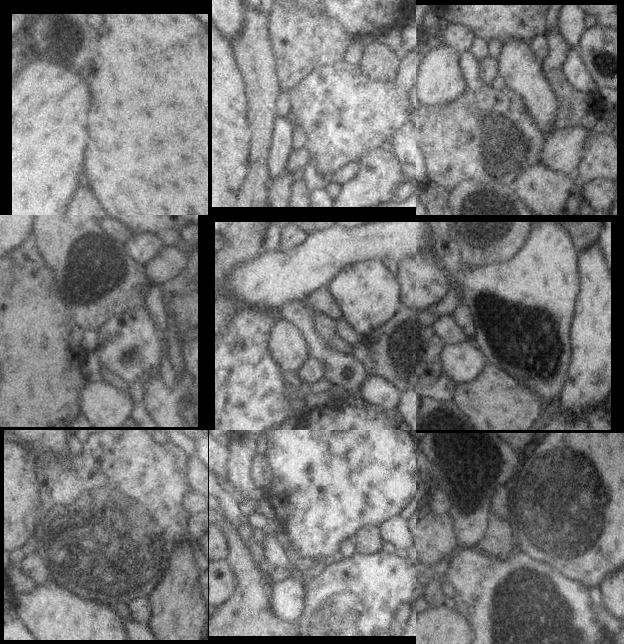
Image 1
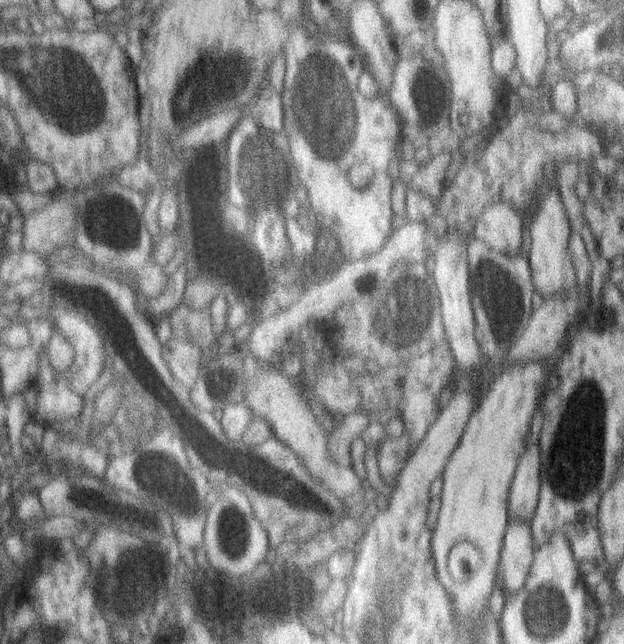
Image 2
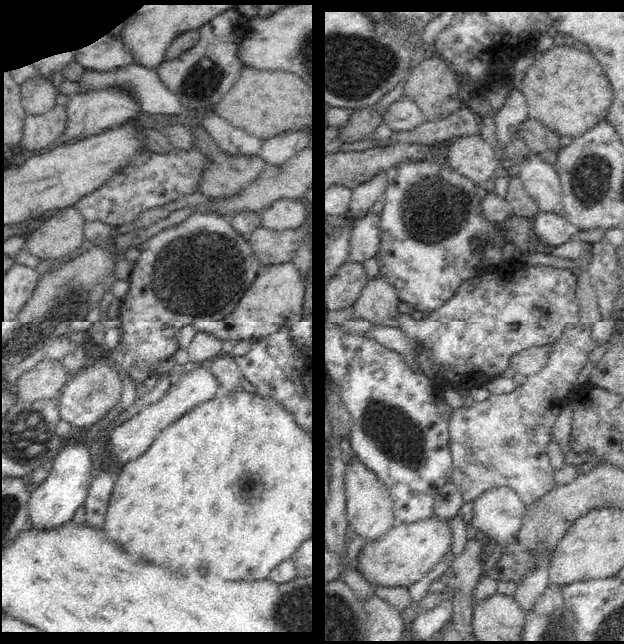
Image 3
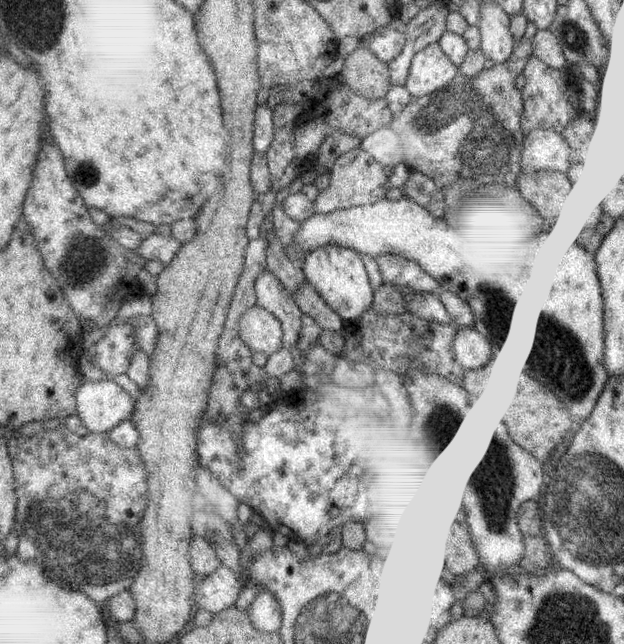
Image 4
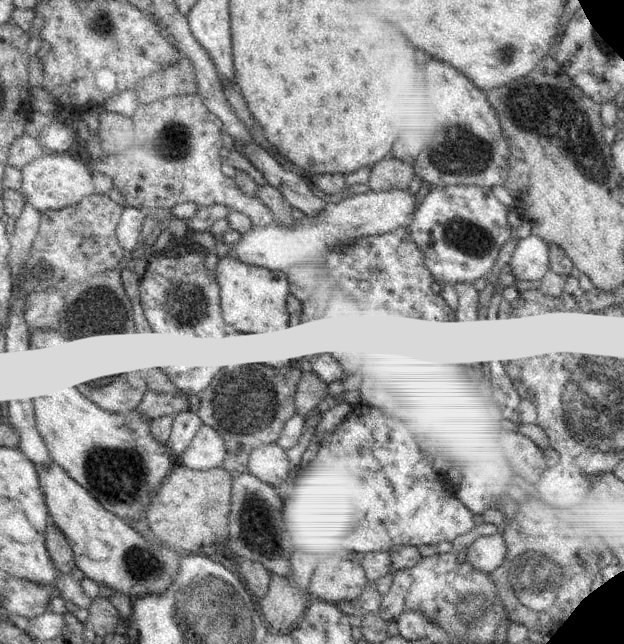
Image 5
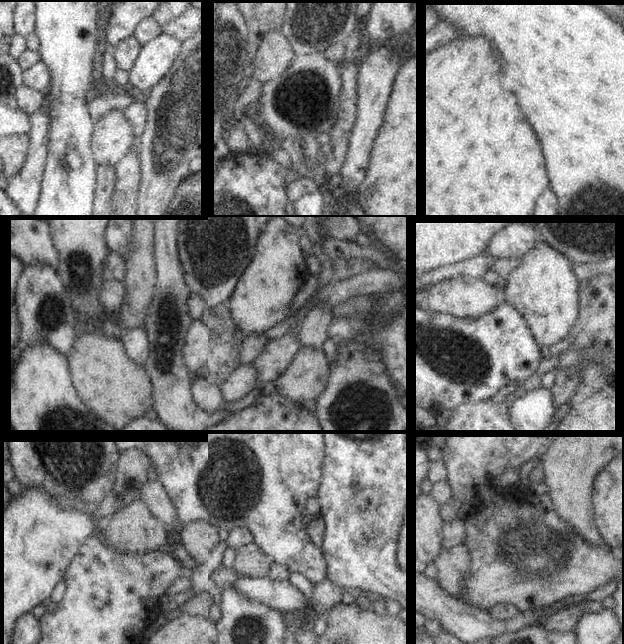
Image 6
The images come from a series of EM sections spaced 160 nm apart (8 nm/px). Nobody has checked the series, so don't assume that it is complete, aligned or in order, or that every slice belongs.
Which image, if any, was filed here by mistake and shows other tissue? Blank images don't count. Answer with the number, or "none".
2

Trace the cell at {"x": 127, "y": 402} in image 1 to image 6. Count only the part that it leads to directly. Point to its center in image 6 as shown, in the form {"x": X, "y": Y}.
{"x": 528, "y": 414}

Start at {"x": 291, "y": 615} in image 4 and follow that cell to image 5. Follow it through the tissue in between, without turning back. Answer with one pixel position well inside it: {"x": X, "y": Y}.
{"x": 464, "y": 601}

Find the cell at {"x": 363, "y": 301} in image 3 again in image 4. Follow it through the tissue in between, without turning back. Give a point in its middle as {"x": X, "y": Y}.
{"x": 258, "y": 327}

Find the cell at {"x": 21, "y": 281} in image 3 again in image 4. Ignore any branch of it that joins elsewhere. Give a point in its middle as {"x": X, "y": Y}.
{"x": 429, "y": 71}

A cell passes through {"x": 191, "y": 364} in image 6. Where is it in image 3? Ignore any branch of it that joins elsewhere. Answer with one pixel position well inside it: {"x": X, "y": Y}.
{"x": 285, "y": 215}

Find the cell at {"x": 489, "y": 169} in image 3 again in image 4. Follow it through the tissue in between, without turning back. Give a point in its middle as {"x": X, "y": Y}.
{"x": 454, "y": 541}

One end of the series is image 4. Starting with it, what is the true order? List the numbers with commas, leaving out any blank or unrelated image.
4, 1, 5, 6, 3

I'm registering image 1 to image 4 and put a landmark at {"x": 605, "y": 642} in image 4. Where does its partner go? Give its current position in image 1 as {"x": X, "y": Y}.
{"x": 572, "y": 632}

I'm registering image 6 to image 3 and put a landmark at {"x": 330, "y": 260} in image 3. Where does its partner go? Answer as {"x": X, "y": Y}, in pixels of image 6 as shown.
{"x": 235, "y": 358}

